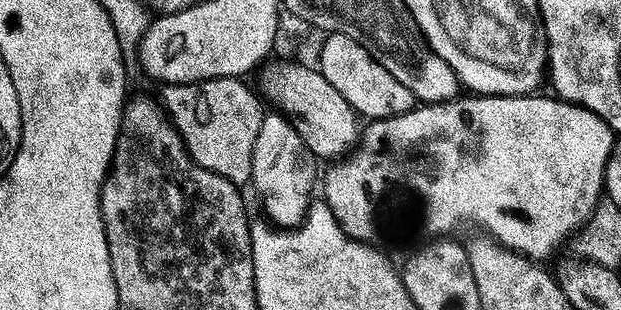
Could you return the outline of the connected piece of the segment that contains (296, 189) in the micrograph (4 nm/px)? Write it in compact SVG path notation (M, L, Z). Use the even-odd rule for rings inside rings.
M277 112L265 113L260 124L260 136L256 136L256 148L252 152L252 176L250 182L266 209L265 217L275 227L293 228L306 216L312 201L310 193L314 190L314 181L319 181L319 159L304 144L300 132L296 132L293 122Z

